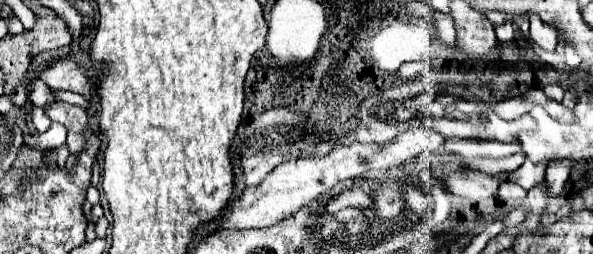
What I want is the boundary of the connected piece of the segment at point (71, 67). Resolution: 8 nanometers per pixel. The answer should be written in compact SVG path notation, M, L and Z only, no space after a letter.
M67 58L59 60L49 68L45 68L43 72L39 72L37 76L53 90L71 90L85 98L91 98L89 80L73 60L67 60Z

